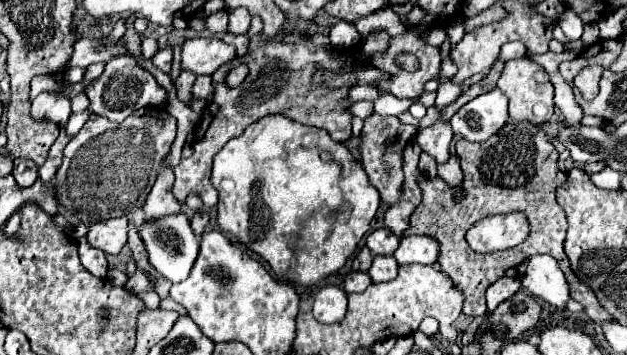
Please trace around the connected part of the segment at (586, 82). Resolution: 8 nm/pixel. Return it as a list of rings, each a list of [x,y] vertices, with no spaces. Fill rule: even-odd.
[[[588,65],[574,78],[574,86],[576,86],[576,88],[582,92],[582,96],[588,98],[588,100],[592,100],[592,98],[596,96],[596,92],[598,92],[600,70],[602,70],[602,68],[598,68],[598,65]]]

